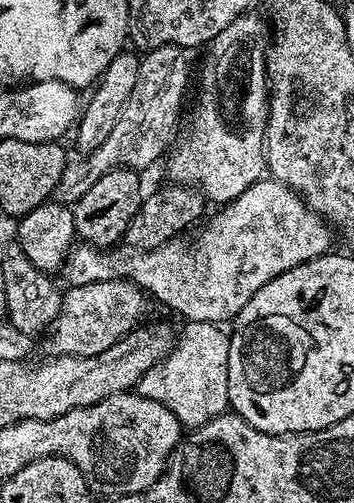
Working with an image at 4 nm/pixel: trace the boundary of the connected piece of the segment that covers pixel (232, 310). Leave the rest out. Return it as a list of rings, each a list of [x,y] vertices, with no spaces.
[[[272,177],[258,179],[238,199],[222,206],[218,211],[221,212],[193,240],[178,237],[161,247],[133,249],[130,252],[121,251],[122,249],[98,249],[88,245],[74,246],[63,268],[66,284],[78,287],[112,279],[127,279],[136,283],[152,298],[154,295],[175,314],[182,315],[182,320],[225,325],[236,319],[243,305],[247,305],[247,301],[251,301],[251,297],[259,293],[267,281],[279,277],[279,273],[295,265],[318,259],[330,250],[331,231],[325,220],[312,211],[291,188]]]

